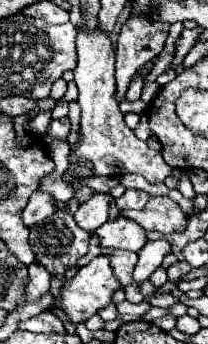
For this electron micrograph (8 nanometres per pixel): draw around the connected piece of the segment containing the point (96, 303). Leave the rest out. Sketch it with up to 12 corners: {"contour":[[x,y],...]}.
{"contour":[[109,258],[79,268],[47,310],[79,324],[107,306],[121,284]]}

